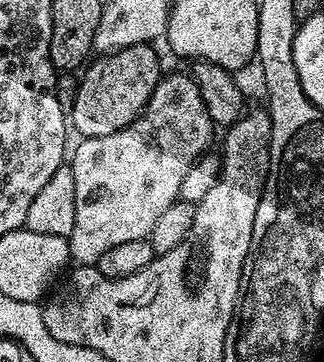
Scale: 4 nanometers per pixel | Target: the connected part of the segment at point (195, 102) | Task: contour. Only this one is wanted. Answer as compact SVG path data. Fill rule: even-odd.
M173 73L162 76L161 82L155 87L155 91L151 95L151 99L145 105L145 110L140 113L127 127L123 127L123 131L115 131L115 135L103 135L102 137L82 137L76 143L77 150L72 150L71 164L73 166L73 174L75 175L75 227L68 237L70 258L78 266L91 265L96 266L99 255L111 251L111 247L120 247L123 243L131 243L131 239L146 239L149 232L155 227L155 222L159 220L159 215L163 215L163 211L167 211L167 207L171 207L179 200L181 196L181 187L183 185L183 175L187 175L187 171L196 163L197 158L202 156L210 148L209 140L213 137L215 126L207 107L203 103L203 95L201 87L193 80L192 76L181 73Z

